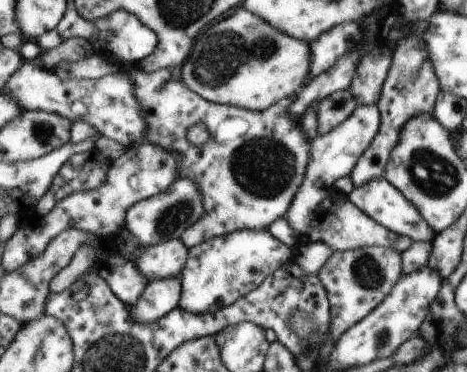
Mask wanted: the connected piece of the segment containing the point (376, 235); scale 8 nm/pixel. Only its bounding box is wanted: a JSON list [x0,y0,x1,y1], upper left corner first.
[307,195,413,252]

